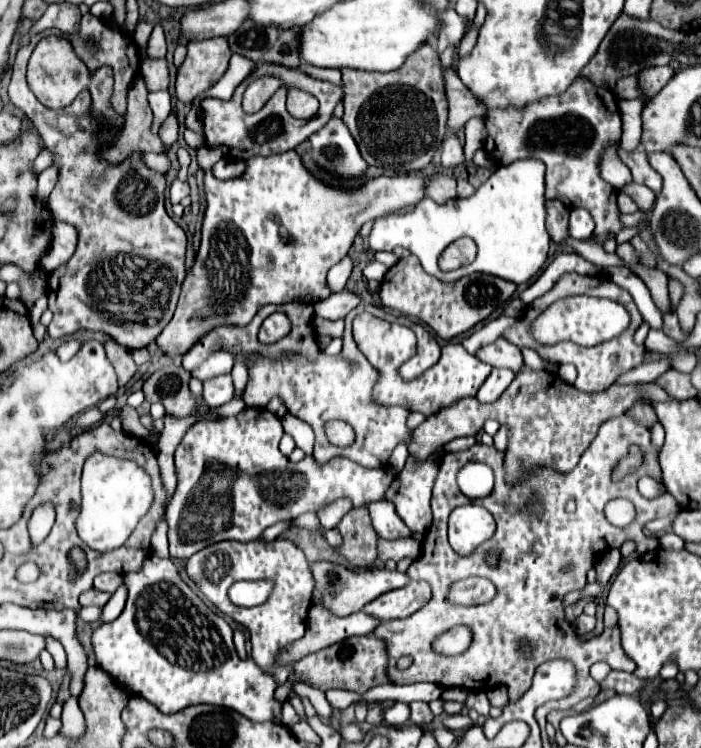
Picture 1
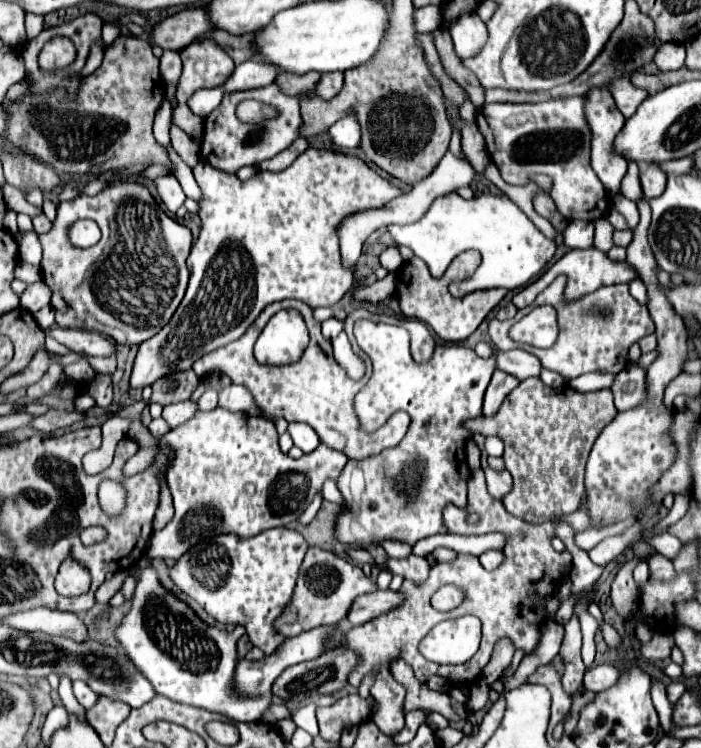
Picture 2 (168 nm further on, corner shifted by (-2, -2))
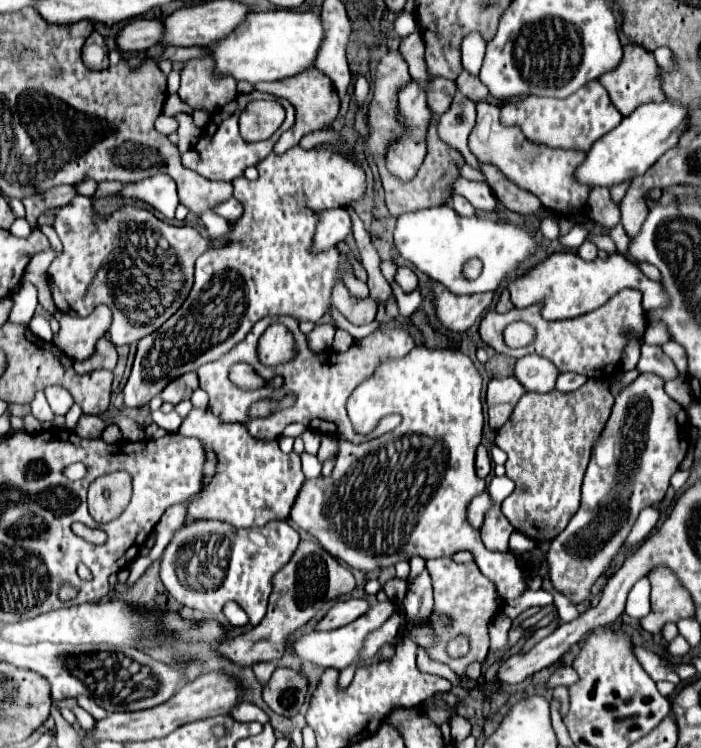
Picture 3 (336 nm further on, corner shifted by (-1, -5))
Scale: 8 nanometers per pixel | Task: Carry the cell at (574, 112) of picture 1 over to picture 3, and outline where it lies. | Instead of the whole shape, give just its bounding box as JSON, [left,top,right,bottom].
[468,102,592,216]

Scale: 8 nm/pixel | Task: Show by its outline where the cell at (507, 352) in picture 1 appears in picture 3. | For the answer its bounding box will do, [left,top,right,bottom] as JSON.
[514,356,558,392]

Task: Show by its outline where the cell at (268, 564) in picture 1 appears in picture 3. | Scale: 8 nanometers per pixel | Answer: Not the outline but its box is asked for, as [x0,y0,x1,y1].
[160,520,300,626]

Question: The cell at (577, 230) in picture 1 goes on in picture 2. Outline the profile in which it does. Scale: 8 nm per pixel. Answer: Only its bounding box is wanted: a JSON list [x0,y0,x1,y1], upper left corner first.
[563,221,593,249]

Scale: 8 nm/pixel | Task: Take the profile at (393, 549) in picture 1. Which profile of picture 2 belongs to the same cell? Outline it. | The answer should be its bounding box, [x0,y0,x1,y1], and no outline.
[385,555,431,585]

